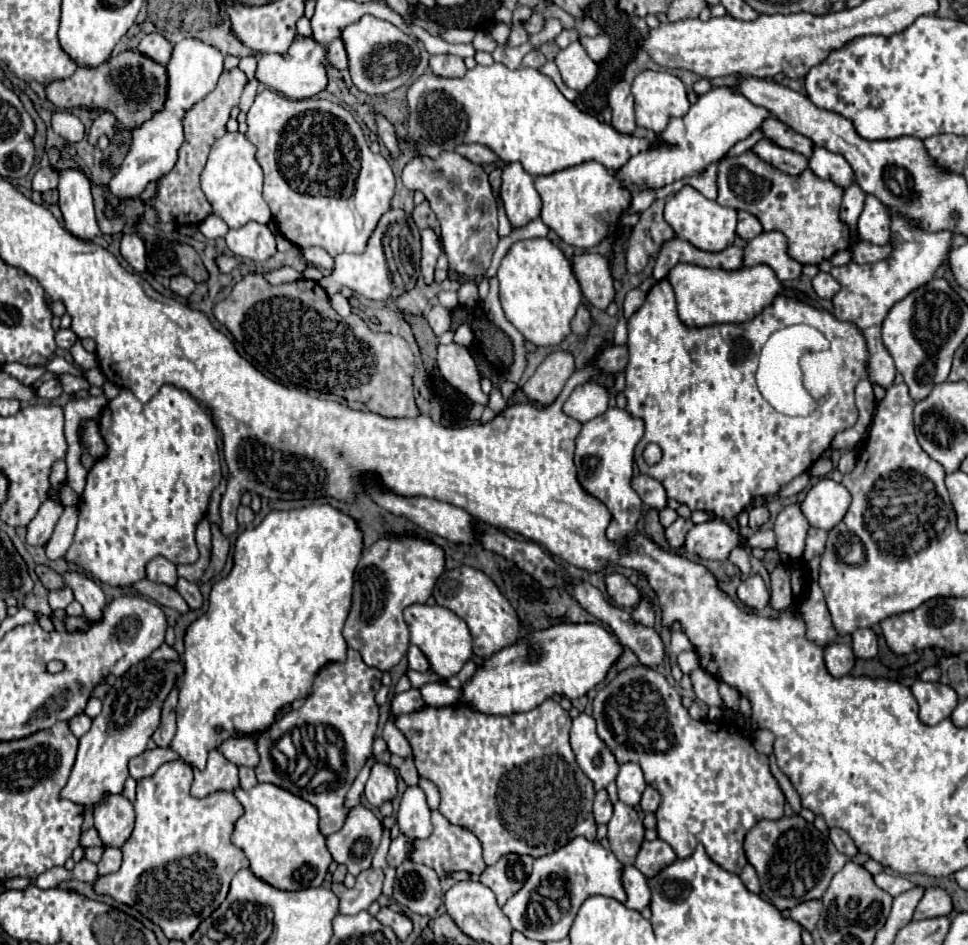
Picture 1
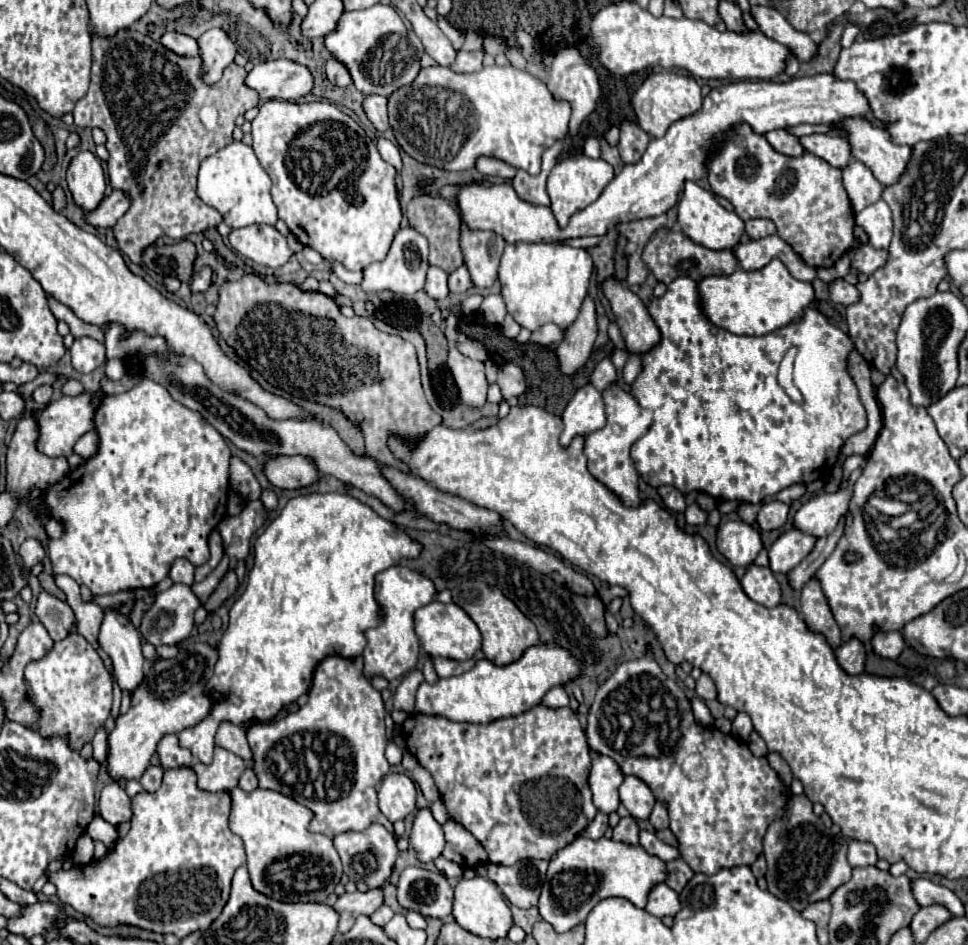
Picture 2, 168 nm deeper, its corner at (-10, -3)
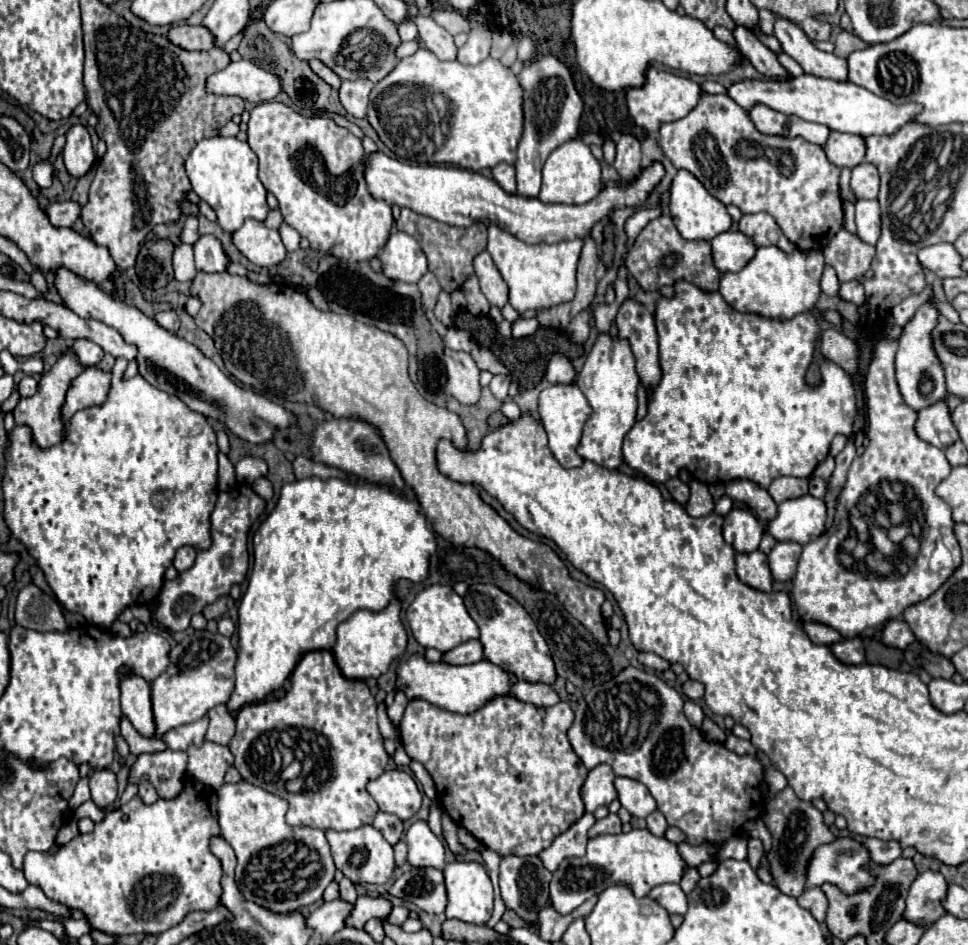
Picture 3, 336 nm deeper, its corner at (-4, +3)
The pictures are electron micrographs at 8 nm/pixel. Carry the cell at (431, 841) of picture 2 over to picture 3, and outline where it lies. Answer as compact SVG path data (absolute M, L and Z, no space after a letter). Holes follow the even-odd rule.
M414 822L406 836L408 844L408 864L414 868L438 868L442 870L444 864L444 842L432 834L426 822Z

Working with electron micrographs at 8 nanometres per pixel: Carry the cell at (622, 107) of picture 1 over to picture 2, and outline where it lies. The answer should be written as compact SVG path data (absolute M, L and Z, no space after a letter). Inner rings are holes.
M622 122L620 124L620 142L618 150L624 162L638 162L642 158L646 146L650 142L650 136L636 124L636 122Z

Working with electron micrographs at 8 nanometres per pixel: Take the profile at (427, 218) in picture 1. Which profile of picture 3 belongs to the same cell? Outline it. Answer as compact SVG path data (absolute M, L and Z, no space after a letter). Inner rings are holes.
M404 208L396 226L398 230L418 238L418 244L428 256L428 270L438 278L442 290L448 294L452 294L454 290L460 290L460 284L464 284L468 276L474 276L472 262L480 252L486 250L486 224L472 224L468 228L452 228L450 224L440 224L438 220L420 216L412 212L410 208Z

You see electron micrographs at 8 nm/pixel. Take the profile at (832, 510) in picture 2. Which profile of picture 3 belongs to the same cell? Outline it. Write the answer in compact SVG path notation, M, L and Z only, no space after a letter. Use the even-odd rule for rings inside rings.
M810 494L786 500L778 506L778 514L768 522L768 532L778 542L798 542L808 544L824 532L826 524L826 504Z

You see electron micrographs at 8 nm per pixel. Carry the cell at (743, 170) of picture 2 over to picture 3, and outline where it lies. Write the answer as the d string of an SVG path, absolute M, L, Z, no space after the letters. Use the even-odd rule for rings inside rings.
M702 92L698 106L686 118L660 126L658 146L662 148L664 156L674 164L674 168L690 170L704 184L704 188L722 204L734 204L742 210L742 214L768 212L782 228L786 238L794 242L800 250L824 248L828 240L844 226L842 198L838 190L840 168L828 162L824 150L816 144L806 142L800 136L786 138L758 132L748 114L724 94Z

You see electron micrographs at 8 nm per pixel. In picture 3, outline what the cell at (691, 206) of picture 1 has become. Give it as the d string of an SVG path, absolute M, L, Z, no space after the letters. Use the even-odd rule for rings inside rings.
M678 170L678 174L672 180L670 214L680 236L686 240L712 240L714 236L726 232L732 224L726 206L720 200L716 200L688 170Z

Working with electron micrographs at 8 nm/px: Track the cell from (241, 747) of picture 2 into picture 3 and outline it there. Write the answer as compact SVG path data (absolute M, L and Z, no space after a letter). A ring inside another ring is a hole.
M218 704L216 708L208 710L208 732L206 732L206 740L216 742L216 744L228 744L230 738L234 736L236 724L234 724L234 716L228 712L226 704Z

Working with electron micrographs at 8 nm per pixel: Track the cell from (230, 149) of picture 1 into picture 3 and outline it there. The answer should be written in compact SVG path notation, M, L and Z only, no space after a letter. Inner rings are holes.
M204 138L196 144L186 160L186 174L192 182L192 190L206 200L216 212L216 224L224 232L236 232L246 218L264 220L268 212L266 190L258 178L258 158L248 146L248 142L240 142L238 138Z

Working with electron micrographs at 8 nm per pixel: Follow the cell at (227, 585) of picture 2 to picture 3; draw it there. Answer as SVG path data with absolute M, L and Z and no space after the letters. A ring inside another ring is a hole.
M222 596L222 598L218 598L214 604L210 604L210 606L206 606L204 608L204 618L206 620L218 620L226 610L228 610L228 602L232 602L232 598L230 596Z

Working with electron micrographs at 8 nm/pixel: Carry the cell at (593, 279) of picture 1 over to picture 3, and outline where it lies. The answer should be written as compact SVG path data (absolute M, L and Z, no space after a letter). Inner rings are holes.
M626 300L618 310L616 324L618 324L618 336L626 338L632 346L640 382L648 392L662 378L654 316L636 300Z

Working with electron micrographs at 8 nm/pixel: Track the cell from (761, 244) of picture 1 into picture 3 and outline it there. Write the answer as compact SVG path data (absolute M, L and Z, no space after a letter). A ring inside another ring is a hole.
M722 232L712 242L712 260L720 274L742 270L756 254L754 242L742 232Z

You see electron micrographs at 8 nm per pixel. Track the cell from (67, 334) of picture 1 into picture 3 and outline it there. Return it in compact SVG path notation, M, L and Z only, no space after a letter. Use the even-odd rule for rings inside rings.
M74 340L72 352L84 366L96 366L104 358L104 350L98 344L92 344L90 340Z

